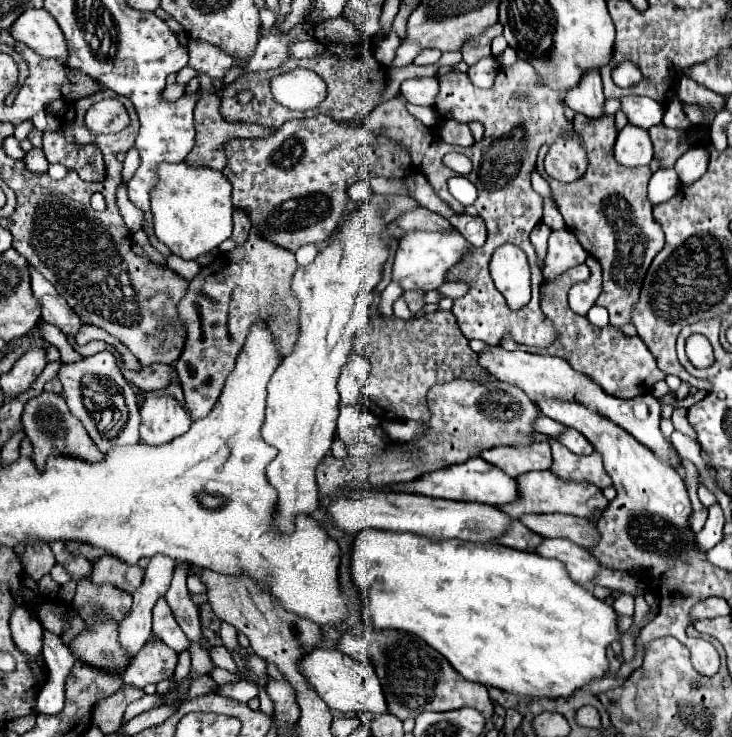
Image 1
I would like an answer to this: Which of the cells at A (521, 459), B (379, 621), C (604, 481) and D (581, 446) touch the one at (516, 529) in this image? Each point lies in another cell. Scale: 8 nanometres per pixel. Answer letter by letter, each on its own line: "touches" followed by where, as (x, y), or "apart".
A: apart
B: touches (514, 547)
C: apart
D: apart

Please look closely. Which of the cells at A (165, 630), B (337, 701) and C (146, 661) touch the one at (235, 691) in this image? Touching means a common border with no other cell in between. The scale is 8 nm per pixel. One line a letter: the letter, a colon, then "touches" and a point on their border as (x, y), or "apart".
A: apart
B: apart
C: apart

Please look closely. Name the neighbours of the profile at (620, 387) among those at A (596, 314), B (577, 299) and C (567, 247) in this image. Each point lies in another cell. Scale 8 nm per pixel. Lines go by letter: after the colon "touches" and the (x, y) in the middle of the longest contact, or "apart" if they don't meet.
A: touches (594, 325)
B: touches (569, 304)
C: touches (563, 272)

